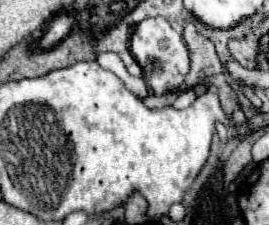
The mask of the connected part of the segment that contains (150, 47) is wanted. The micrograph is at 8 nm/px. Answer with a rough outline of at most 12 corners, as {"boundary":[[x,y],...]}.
{"boundary":[[164,17],[140,21],[130,51],[154,95],[184,87],[190,49]]}

